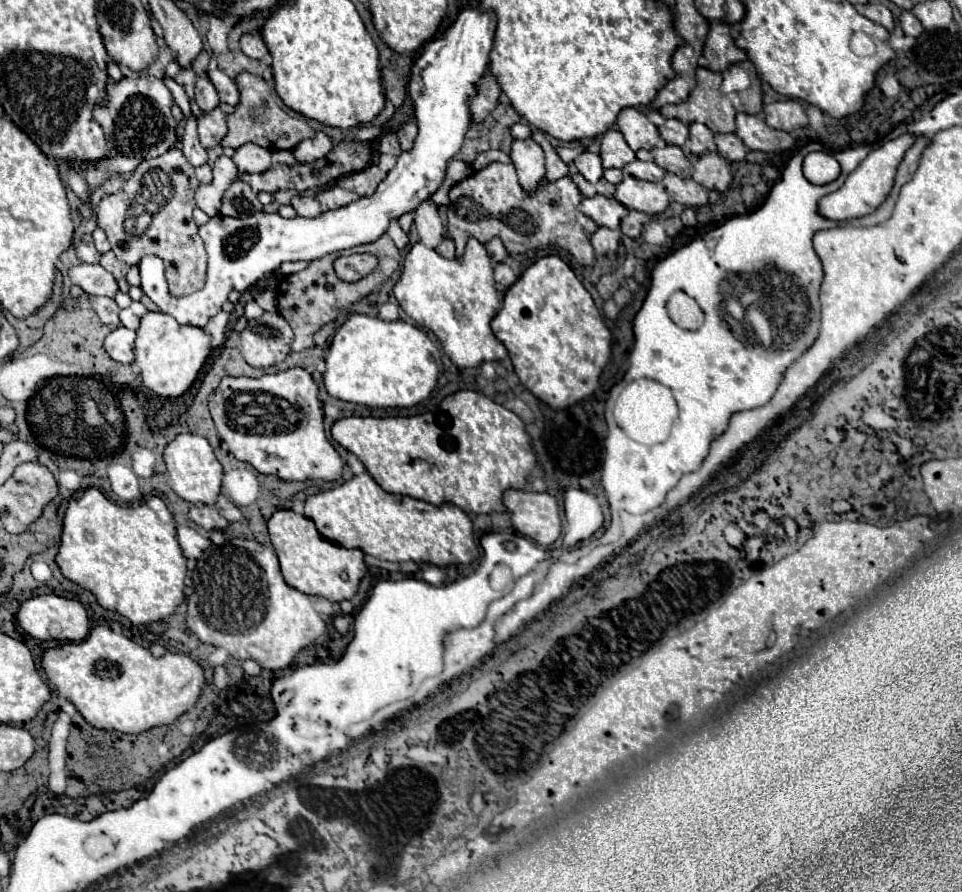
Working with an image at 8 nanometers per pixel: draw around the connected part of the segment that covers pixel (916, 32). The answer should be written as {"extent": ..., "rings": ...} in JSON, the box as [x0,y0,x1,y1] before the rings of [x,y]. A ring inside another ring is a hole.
{"extent":[901,11,923,37],"rings":[[[903,11],[903,15],[901,15],[901,29],[903,29],[903,33],[905,35],[909,35],[909,37],[919,37],[921,33],[923,33],[923,25],[919,23],[919,19],[915,19],[909,11]]]}

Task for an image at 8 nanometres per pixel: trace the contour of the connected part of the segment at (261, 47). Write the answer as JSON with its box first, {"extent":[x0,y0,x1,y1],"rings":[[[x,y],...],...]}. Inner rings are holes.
{"extent":[239,33,269,59],"rings":[[[247,33],[247,35],[243,35],[243,37],[239,39],[239,45],[241,45],[241,51],[243,51],[247,57],[251,57],[251,59],[263,59],[263,57],[267,57],[267,53],[269,53],[259,33]]]}

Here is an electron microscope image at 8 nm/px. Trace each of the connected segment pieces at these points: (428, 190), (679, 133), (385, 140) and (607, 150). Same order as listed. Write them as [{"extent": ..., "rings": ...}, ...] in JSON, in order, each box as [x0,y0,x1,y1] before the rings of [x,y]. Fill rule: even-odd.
[{"extent":[141,9,497,327],"rings":[[[465,9],[445,35],[429,41],[415,61],[411,71],[409,93],[415,101],[415,117],[419,125],[417,139],[409,151],[403,151],[397,165],[379,183],[371,197],[361,197],[345,207],[325,211],[315,219],[293,217],[283,219],[277,213],[255,213],[245,219],[215,215],[209,223],[199,227],[199,235],[209,255],[209,269],[205,287],[197,293],[173,297],[163,277],[163,261],[159,257],[143,257],[141,289],[165,313],[171,313],[181,325],[205,327],[205,323],[221,311],[231,291],[247,291],[259,277],[275,273],[285,261],[313,261],[327,253],[351,249],[355,245],[373,243],[387,231],[393,219],[415,211],[427,201],[443,183],[447,163],[463,145],[467,129],[473,125],[469,99],[477,95],[477,81],[485,75],[489,65],[489,51],[493,47],[497,17],[477,9]]]},{"extent":[659,119,689,145],"rings":[[[665,119],[665,125],[659,127],[659,133],[661,137],[671,143],[671,145],[683,145],[689,137],[689,131],[687,131],[687,125],[683,125],[681,121],[677,119]]]},{"extent":[379,133,401,155],"rings":[[[385,133],[381,137],[379,153],[391,153],[391,155],[399,155],[401,153],[401,147],[399,147],[399,141],[397,141],[395,133]]]},{"extent":[601,129,635,169],"rings":[[[609,129],[601,137],[601,159],[605,169],[623,169],[627,163],[635,161],[635,151],[631,151],[621,131]]]}]

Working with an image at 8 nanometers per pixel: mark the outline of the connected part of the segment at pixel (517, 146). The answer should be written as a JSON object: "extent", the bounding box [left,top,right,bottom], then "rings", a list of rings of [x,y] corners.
{"extent":[511,139,545,195],"rings":[[[515,139],[511,145],[511,161],[517,169],[519,185],[523,187],[525,193],[533,195],[539,189],[541,179],[545,177],[543,149],[533,139],[527,139],[527,141]]]}

